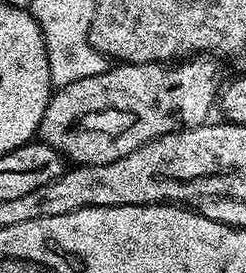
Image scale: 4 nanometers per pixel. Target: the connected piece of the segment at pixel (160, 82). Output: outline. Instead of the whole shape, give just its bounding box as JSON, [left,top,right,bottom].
[37,57,220,165]

